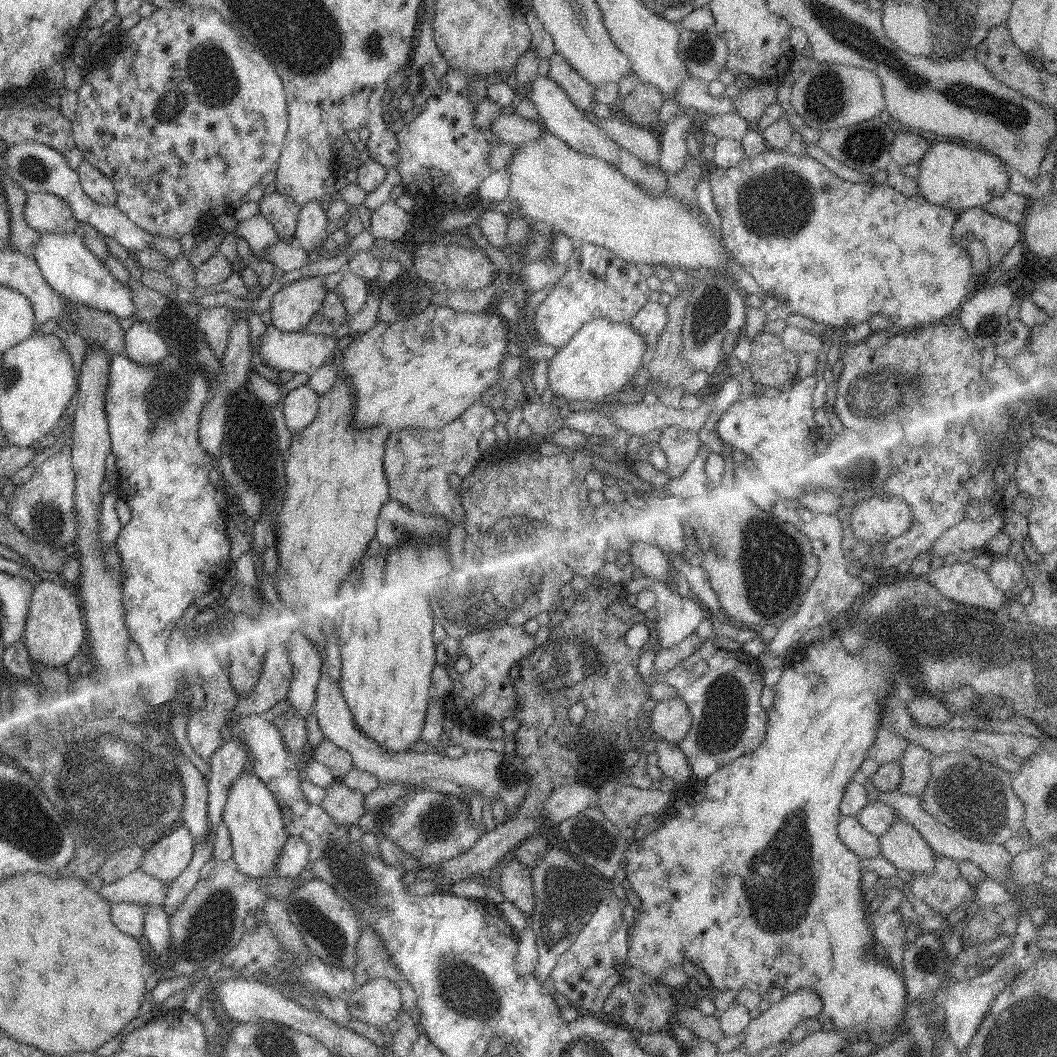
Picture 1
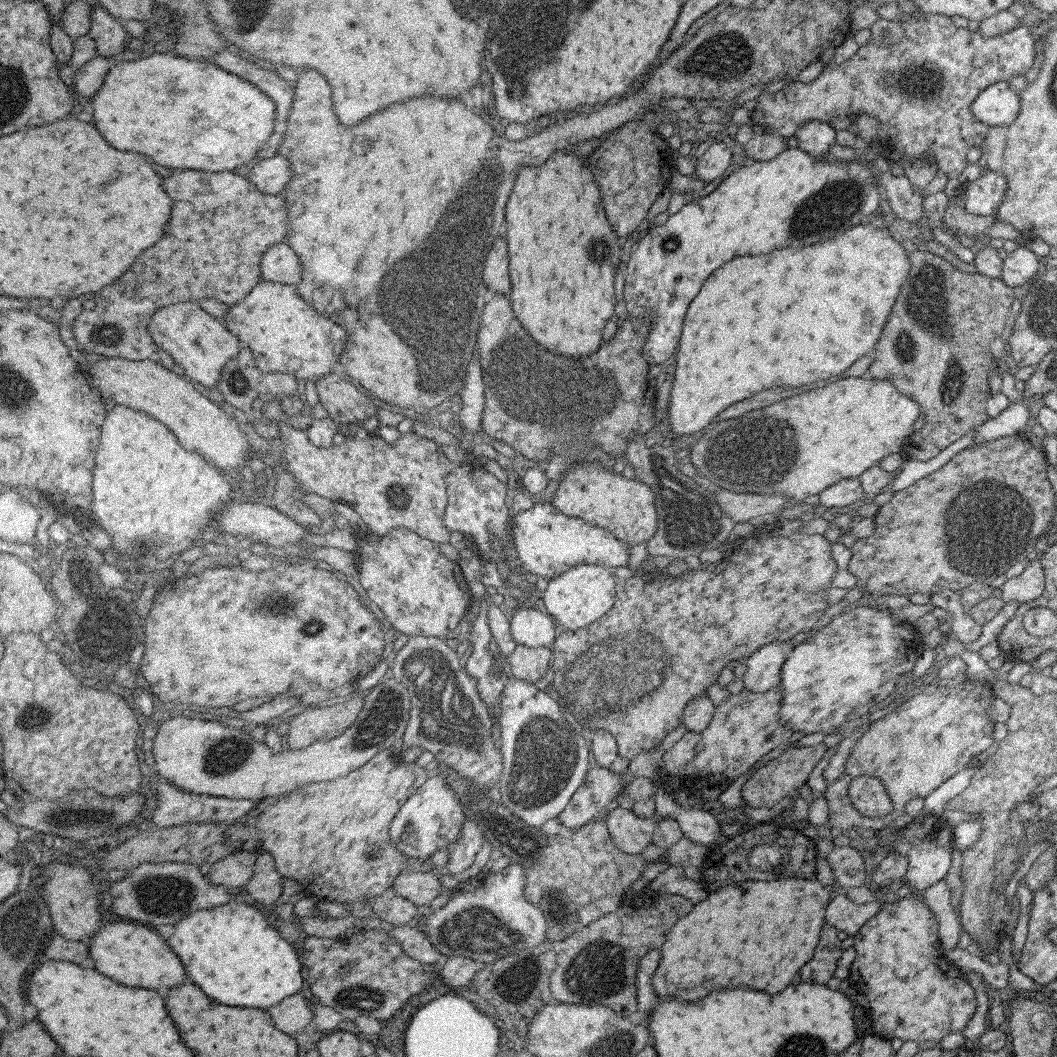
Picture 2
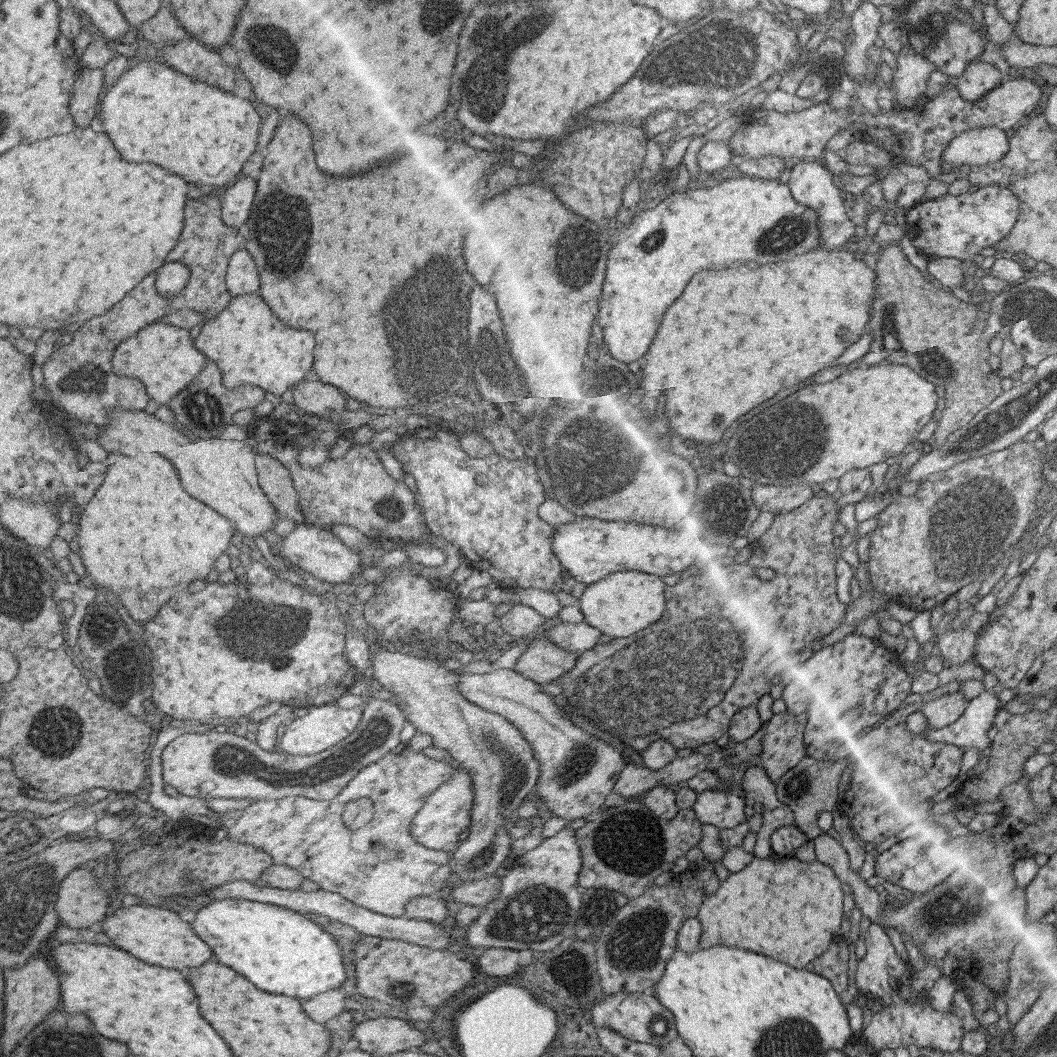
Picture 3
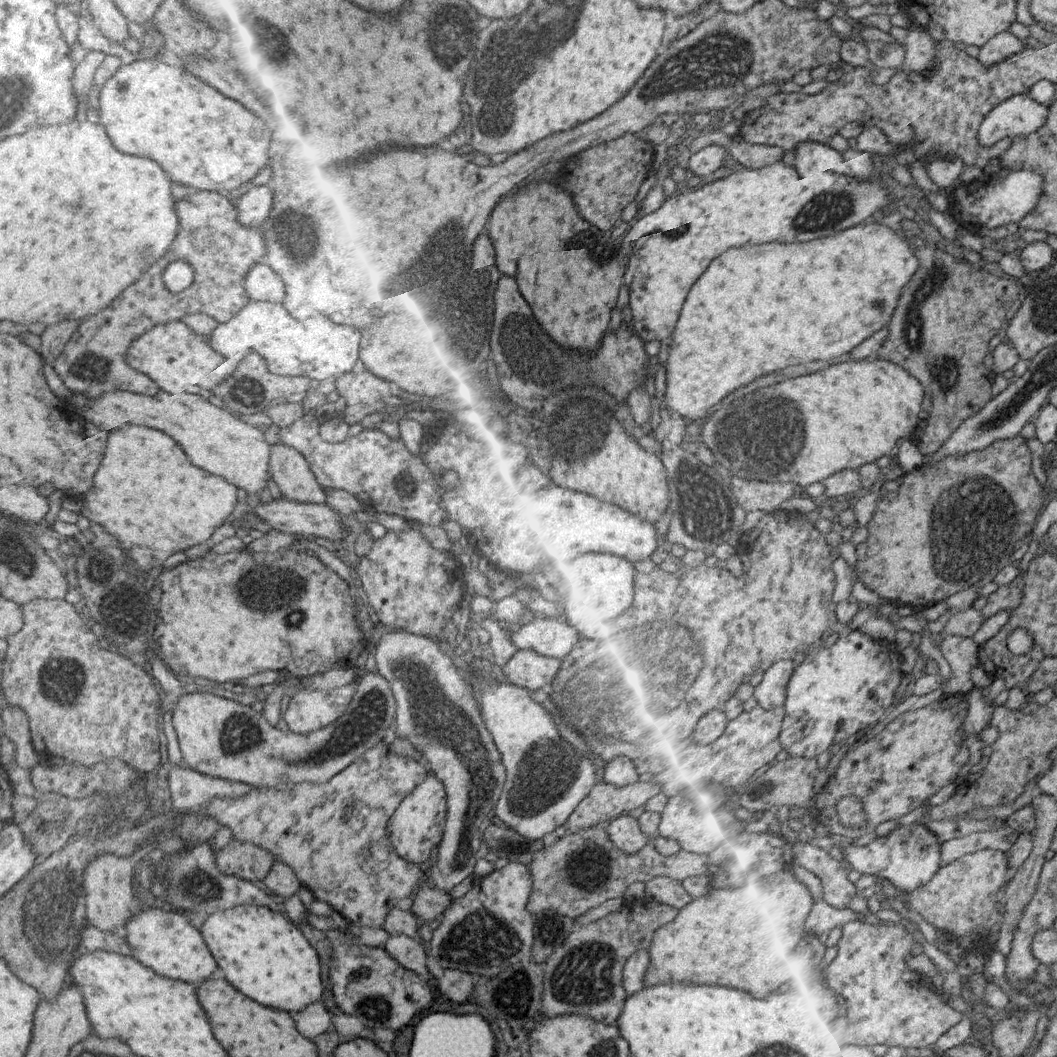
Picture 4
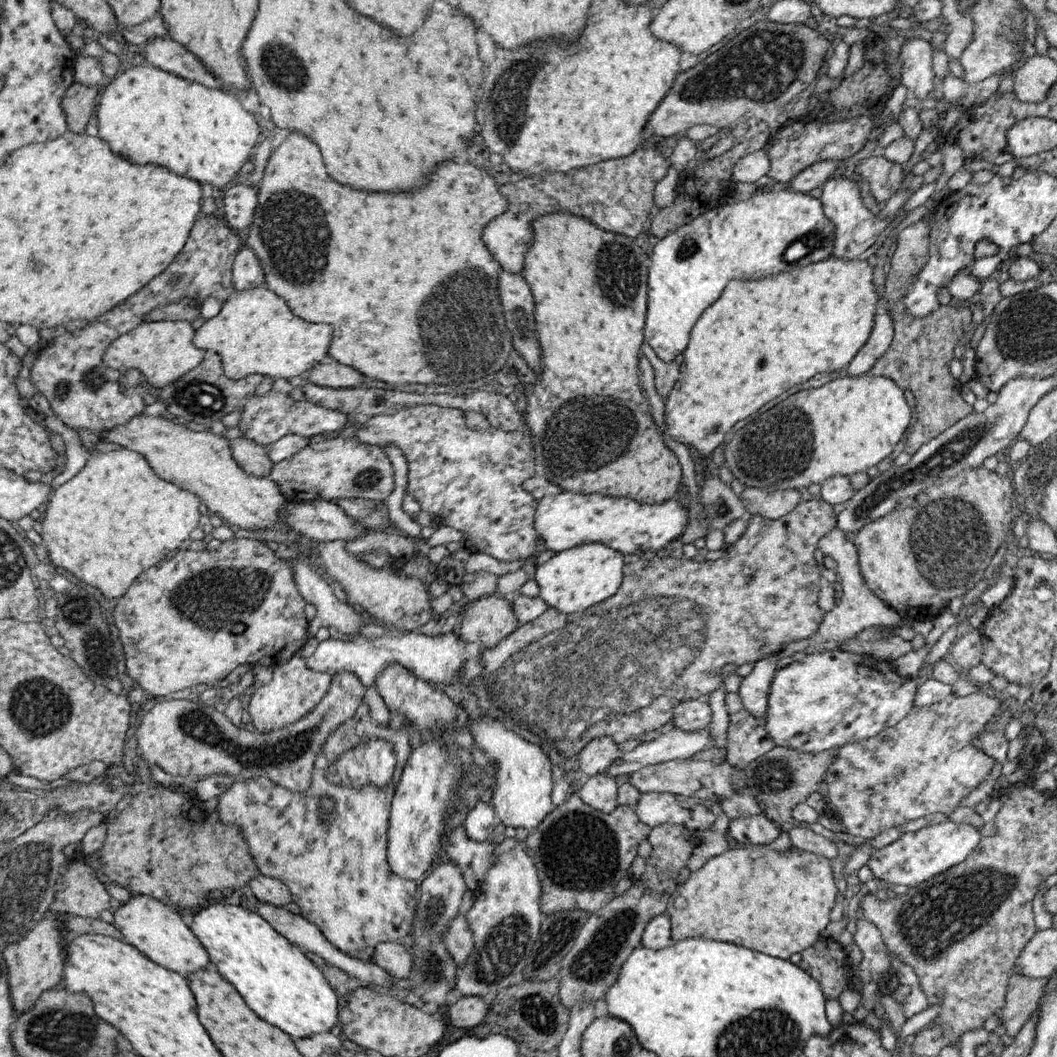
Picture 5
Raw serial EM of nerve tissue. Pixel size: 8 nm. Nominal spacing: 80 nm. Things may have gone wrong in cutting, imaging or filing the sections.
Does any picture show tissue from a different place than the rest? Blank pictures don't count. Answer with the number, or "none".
1

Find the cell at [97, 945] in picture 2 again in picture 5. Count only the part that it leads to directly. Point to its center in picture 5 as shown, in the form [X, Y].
[162, 935]

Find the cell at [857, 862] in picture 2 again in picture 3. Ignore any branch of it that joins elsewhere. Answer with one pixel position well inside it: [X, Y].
[973, 912]

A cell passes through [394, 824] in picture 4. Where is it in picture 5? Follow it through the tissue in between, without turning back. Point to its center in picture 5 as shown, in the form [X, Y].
[429, 818]

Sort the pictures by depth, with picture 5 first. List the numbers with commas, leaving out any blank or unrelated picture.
5, 3, 4, 2

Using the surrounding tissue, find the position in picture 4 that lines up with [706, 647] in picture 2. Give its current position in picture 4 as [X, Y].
[726, 655]

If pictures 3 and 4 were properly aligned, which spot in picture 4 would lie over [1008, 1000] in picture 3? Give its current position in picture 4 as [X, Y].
[998, 989]

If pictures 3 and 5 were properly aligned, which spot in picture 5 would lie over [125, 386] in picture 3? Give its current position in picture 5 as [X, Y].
[123, 383]

